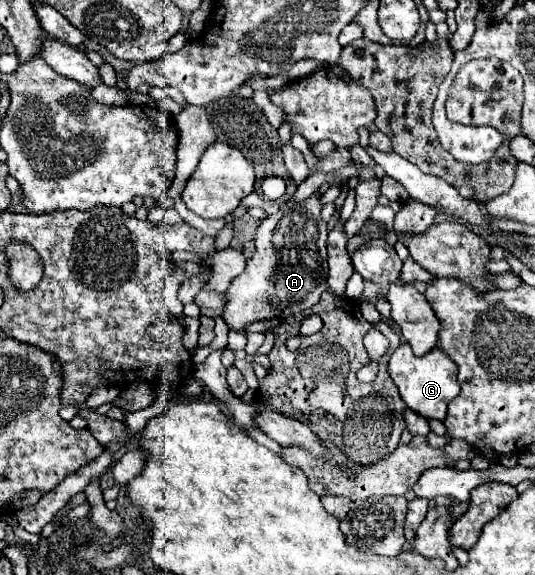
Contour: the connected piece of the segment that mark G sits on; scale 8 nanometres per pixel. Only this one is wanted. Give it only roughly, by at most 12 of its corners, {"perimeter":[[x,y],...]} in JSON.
{"perimeter":[[400,344],[388,362],[404,404],[444,420],[460,394],[456,364]]}

